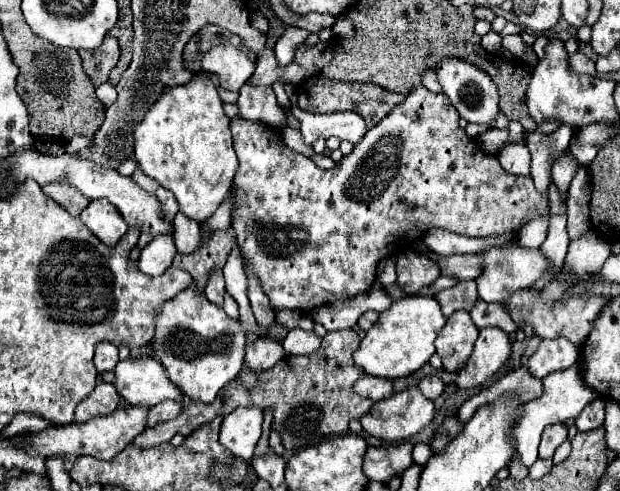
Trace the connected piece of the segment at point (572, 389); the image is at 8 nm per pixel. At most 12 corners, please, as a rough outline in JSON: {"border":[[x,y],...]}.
{"border":[[581,364],[547,374],[523,404],[511,442],[527,468],[543,428],[575,420],[597,398]]}

